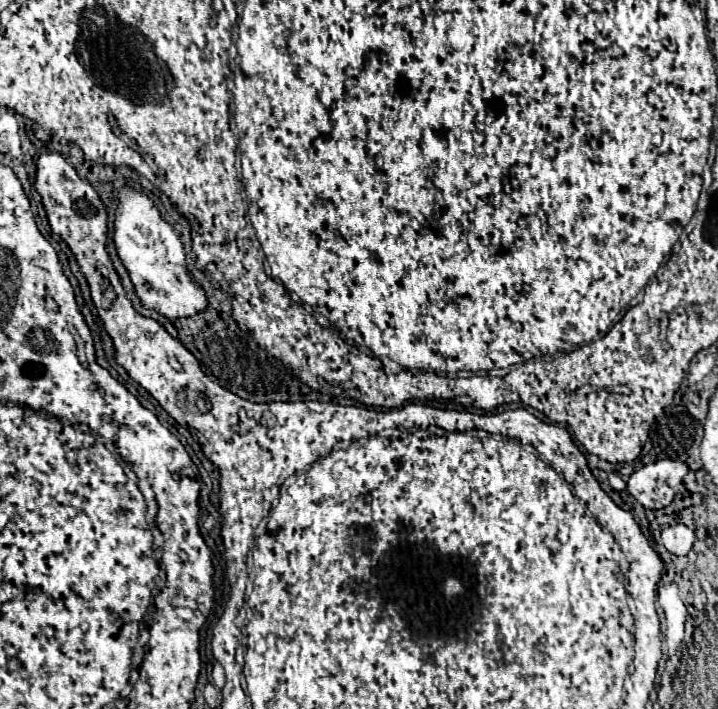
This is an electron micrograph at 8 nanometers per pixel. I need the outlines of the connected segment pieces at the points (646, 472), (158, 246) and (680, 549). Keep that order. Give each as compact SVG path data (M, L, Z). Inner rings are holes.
M663 459L639 468L627 482L627 490L645 508L663 508L675 496L689 474L689 466L678 459Z
M121 186L117 192L117 202L119 214L113 222L115 250L125 270L129 272L131 282L135 284L135 294L141 300L141 304L149 310L157 310L169 322L189 318L207 310L207 292L193 280L187 268L185 248L173 226L163 220L153 198L149 198L143 190Z
M682 523L670 526L661 532L663 546L675 556L687 556L695 542L694 532Z

